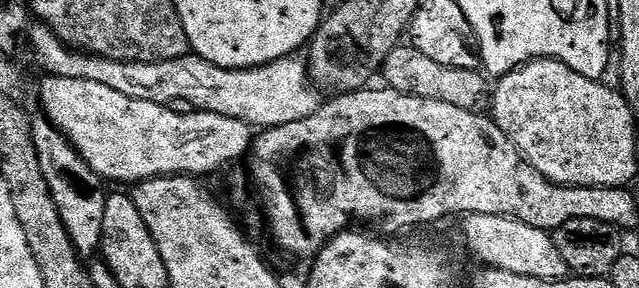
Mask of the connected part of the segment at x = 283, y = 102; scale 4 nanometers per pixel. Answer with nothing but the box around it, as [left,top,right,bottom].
[29,25,320,129]

